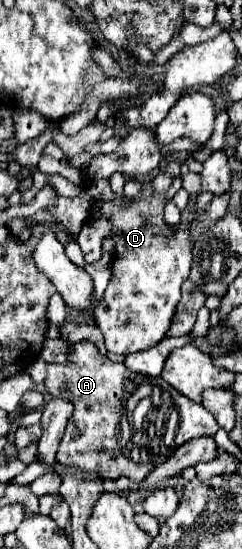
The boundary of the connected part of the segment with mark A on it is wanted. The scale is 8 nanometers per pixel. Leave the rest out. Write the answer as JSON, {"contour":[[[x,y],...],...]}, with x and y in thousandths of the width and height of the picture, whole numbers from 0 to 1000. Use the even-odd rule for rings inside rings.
{"contour":[[[335,621],[302,632],[302,647],[269,665],[194,665],[194,690],[186,701],[219,723],[277,727],[302,734],[302,752],[277,767],[269,792],[244,807],[236,843],[302,847],[335,854],[368,854],[401,862],[417,872],[483,872],[525,869],[533,876],[583,880],[715,818],[748,814],[756,807],[888,792],[905,774],[888,760],[839,745],[831,734],[798,734],[764,727],[731,709],[682,698],[665,687],[640,690],[624,701],[624,719],[607,727],[624,738],[566,738],[599,749],[517,749],[525,712],[550,710],[599,690],[583,681],[525,676],[508,661],[467,661],[409,636],[368,625]]]}

